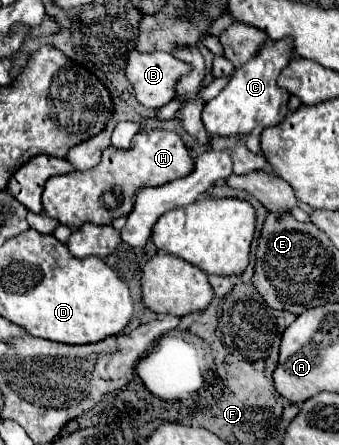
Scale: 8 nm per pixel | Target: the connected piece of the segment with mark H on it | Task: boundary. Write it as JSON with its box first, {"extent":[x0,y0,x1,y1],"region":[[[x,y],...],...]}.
{"extent":[43,130,193,228],"region":[[[141,130],[133,136],[127,150],[117,150],[113,146],[105,148],[103,160],[87,172],[71,172],[63,176],[53,176],[45,184],[43,210],[47,216],[79,228],[85,222],[109,224],[111,218],[127,216],[133,210],[135,196],[141,188],[163,186],[177,176],[187,176],[193,172],[193,158],[183,138],[169,130]]]}

